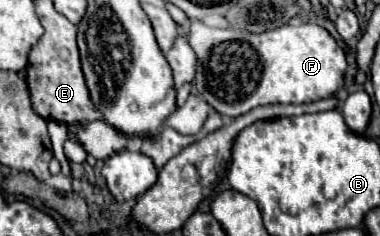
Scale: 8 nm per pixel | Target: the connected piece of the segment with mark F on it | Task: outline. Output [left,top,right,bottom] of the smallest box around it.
[140,17,348,169]

